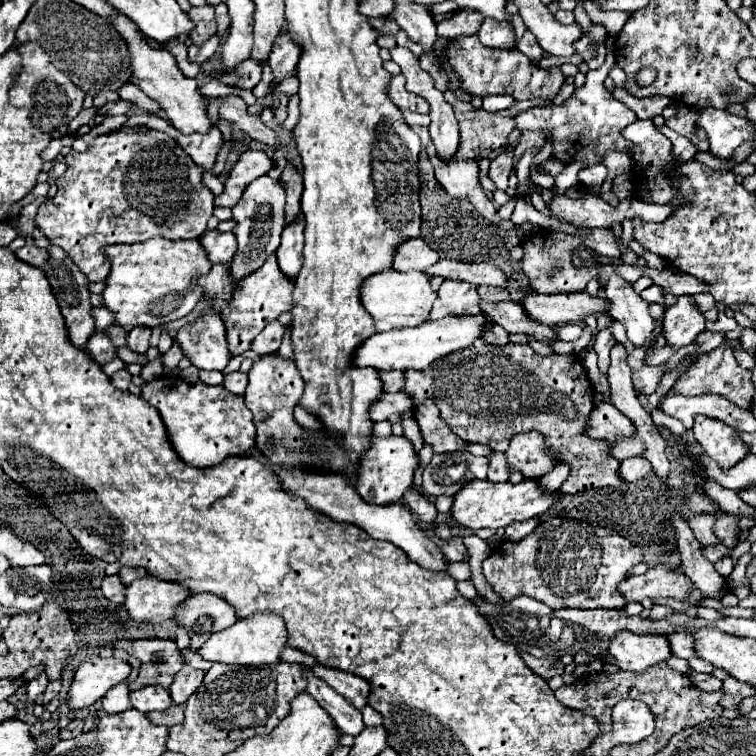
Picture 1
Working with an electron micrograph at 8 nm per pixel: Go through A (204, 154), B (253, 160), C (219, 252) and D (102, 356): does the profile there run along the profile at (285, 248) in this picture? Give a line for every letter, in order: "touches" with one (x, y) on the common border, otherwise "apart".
A: apart
B: apart
C: apart
D: apart

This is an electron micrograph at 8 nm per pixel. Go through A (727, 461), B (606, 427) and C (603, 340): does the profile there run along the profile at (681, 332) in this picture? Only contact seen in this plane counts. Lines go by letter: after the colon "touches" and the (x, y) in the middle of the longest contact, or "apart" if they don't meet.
A: apart
B: apart
C: apart

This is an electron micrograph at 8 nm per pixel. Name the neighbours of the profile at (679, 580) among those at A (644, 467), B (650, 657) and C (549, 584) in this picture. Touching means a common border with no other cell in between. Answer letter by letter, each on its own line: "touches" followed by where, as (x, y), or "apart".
A: apart
B: apart
C: touches (618, 590)

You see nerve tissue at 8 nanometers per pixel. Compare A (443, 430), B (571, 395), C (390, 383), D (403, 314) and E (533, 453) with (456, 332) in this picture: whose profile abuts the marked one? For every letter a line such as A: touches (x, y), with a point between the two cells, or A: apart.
A: apart
B: touches (442, 356)
C: touches (391, 370)
D: touches (402, 328)
E: apart

